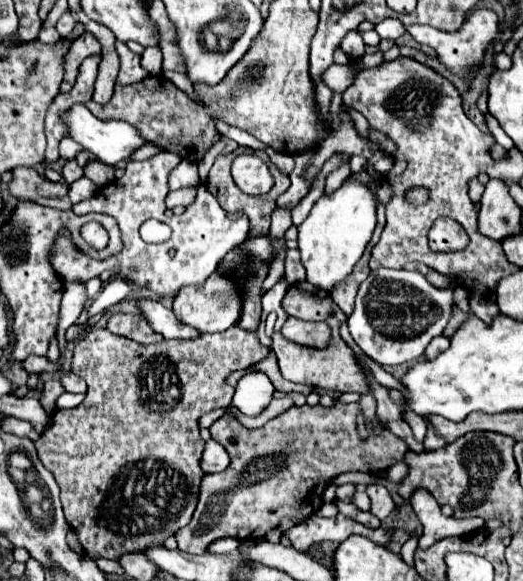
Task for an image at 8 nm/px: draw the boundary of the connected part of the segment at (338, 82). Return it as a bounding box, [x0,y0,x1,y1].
[324,63,352,93]

